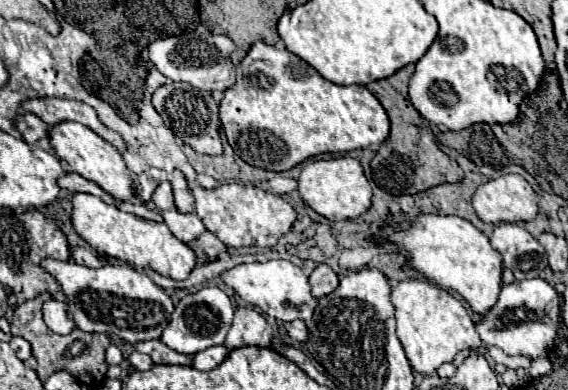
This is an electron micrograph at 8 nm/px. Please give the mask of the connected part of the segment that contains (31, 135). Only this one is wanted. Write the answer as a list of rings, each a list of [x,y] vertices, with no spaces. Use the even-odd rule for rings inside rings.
[[[23,113],[23,115],[19,115],[17,117],[17,127],[19,127],[19,131],[23,133],[23,137],[25,137],[25,141],[27,143],[37,143],[39,139],[43,139],[43,137],[49,137],[49,129],[51,129],[51,125],[47,125],[45,121],[41,121],[37,115],[33,115],[33,113]]]

